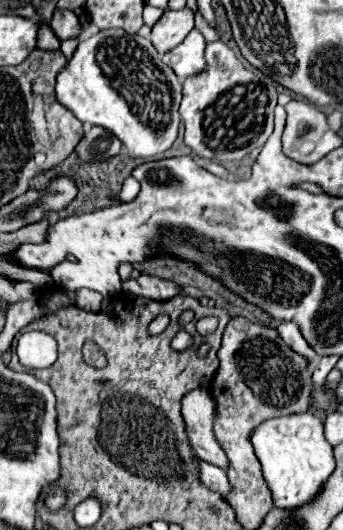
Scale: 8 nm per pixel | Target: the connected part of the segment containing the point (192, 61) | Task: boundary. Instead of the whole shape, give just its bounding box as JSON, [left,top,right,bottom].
[164,28,206,80]

